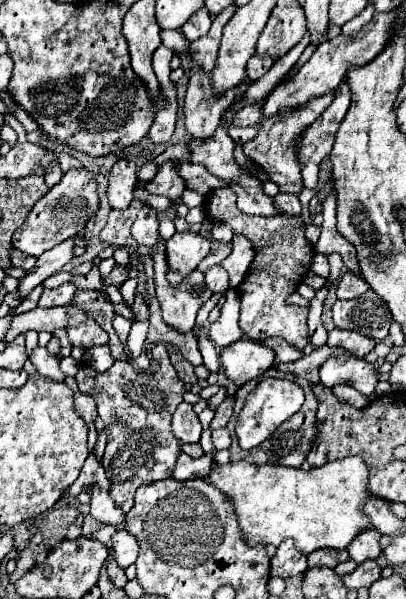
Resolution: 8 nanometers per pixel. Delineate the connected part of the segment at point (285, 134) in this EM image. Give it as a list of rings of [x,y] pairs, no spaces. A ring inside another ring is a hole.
[[[336,89],[330,91],[330,93],[324,93],[322,97],[312,97],[310,101],[306,101],[304,105],[298,105],[294,109],[284,109],[282,113],[278,113],[274,117],[264,117],[264,113],[262,113],[262,105],[264,105],[266,97],[268,95],[264,95],[260,101],[254,101],[252,105],[242,107],[234,117],[236,119],[234,125],[238,125],[238,127],[258,125],[256,137],[242,145],[246,157],[250,157],[256,165],[260,165],[264,169],[268,178],[278,185],[280,192],[298,195],[304,189],[302,175],[300,175],[300,165],[298,165],[298,139],[322,115],[322,111],[334,101]]]

